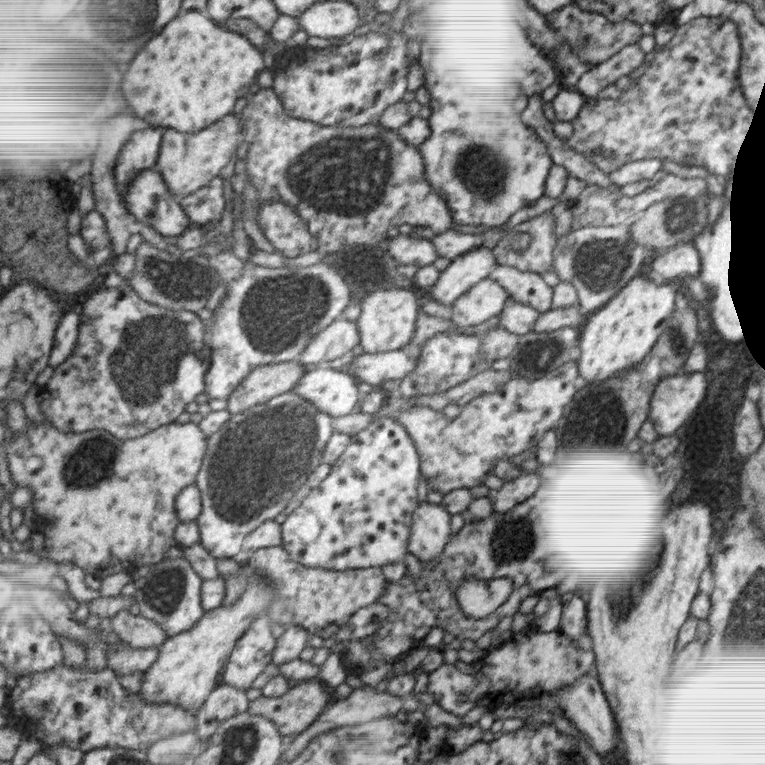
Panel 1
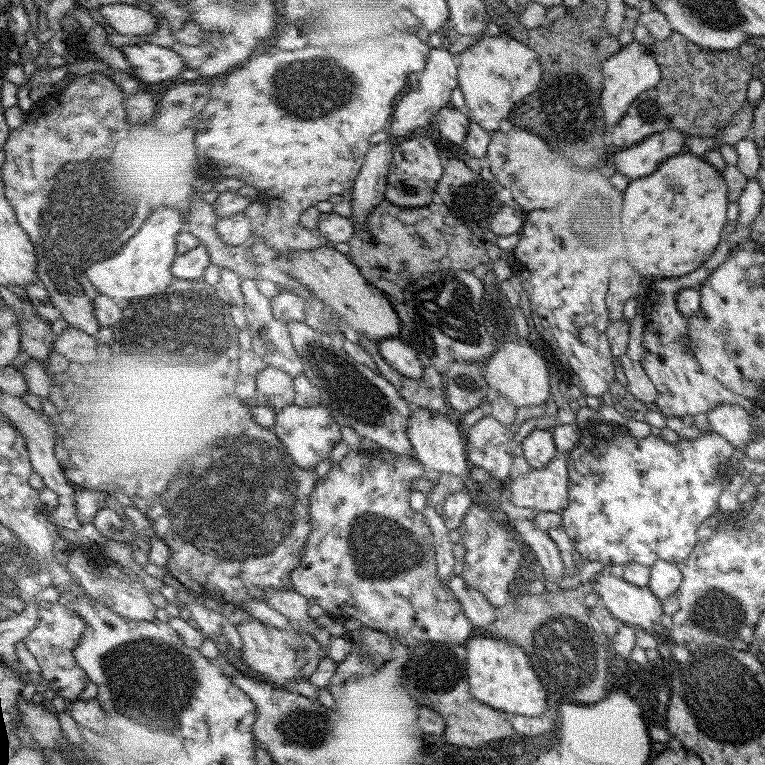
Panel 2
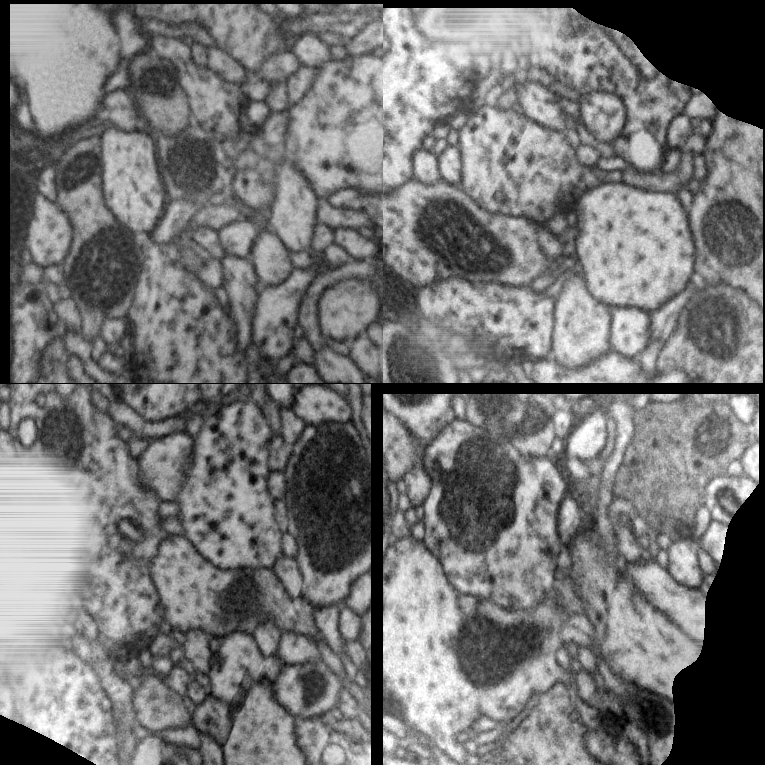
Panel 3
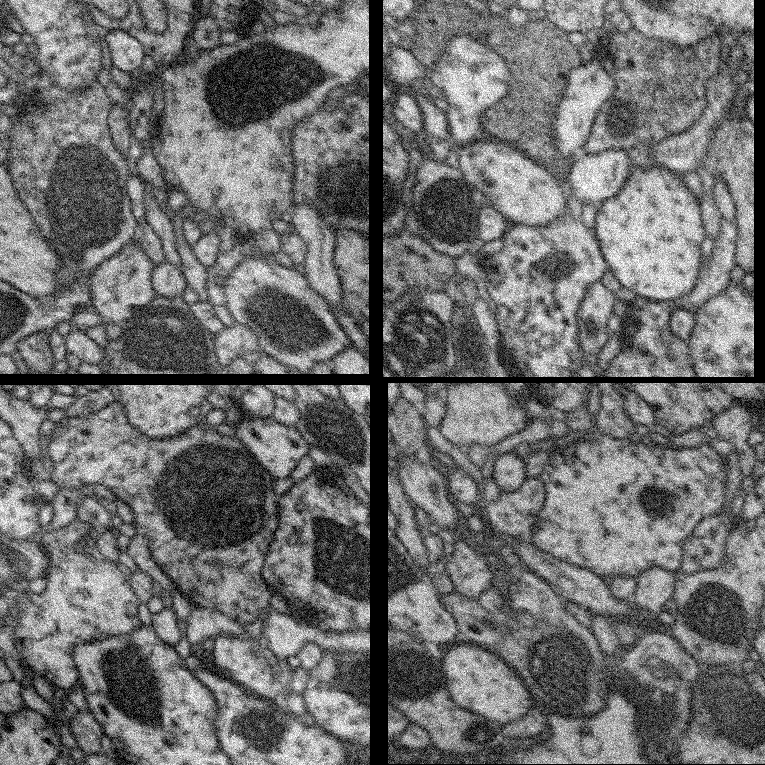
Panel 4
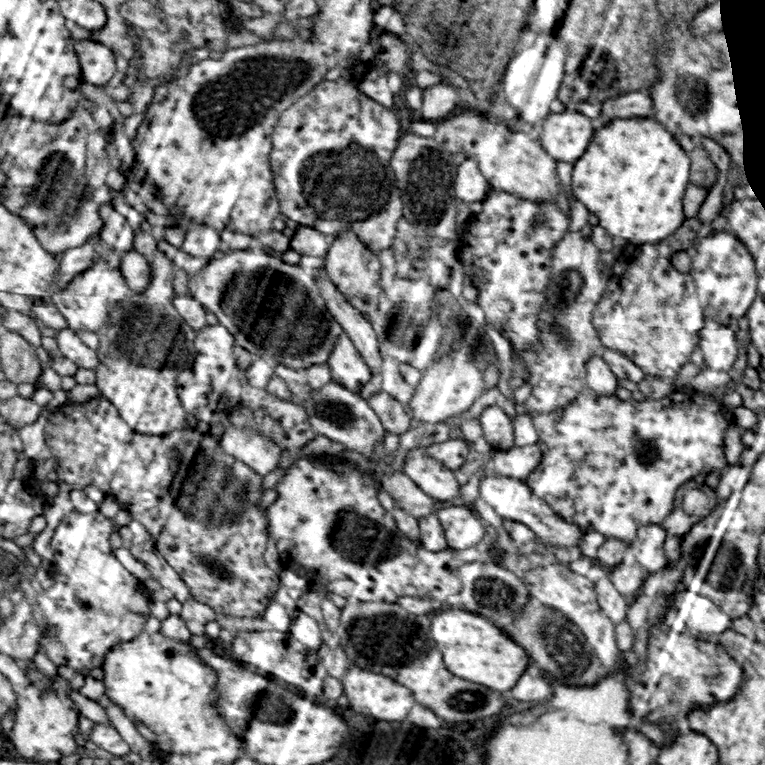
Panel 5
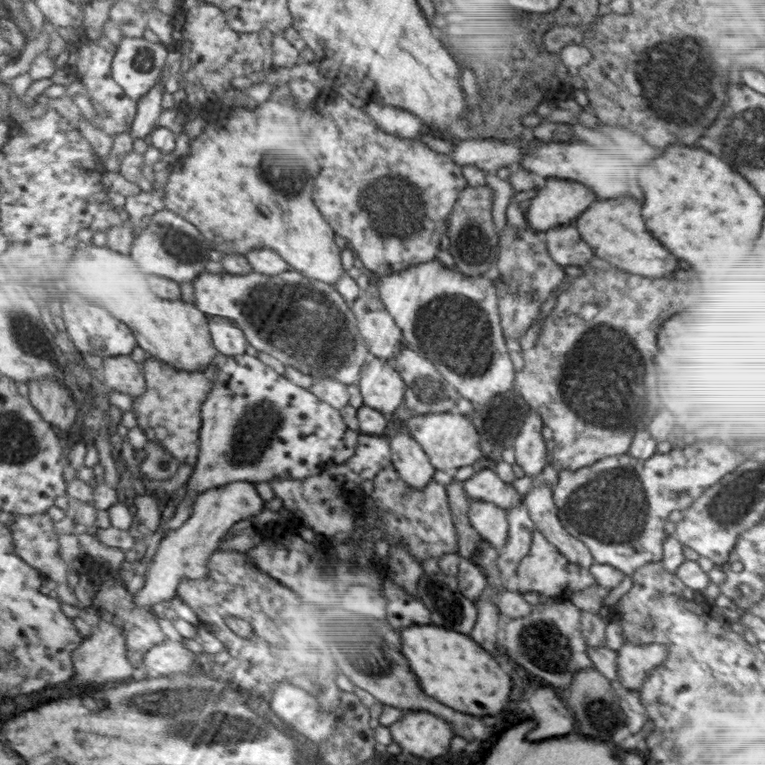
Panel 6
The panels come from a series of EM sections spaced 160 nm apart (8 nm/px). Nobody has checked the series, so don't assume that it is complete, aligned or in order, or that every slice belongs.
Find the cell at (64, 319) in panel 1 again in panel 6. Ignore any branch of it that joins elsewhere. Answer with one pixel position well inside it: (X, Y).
(398, 122)

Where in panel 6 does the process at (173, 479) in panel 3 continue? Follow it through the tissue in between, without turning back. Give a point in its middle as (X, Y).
(183, 554)

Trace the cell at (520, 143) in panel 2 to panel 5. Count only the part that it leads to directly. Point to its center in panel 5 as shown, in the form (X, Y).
(512, 164)

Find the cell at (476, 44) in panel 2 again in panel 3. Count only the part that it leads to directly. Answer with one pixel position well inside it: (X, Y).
(588, 440)

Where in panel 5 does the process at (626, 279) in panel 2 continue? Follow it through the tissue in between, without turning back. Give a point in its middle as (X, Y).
(557, 364)

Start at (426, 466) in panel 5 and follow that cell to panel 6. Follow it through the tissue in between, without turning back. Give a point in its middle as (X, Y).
(491, 522)

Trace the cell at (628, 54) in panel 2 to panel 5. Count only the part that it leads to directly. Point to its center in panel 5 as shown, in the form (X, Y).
(535, 76)

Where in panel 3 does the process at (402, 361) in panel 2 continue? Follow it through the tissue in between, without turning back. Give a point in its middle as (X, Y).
(316, 401)

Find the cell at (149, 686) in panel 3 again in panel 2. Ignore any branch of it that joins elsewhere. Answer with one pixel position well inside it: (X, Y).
(37, 338)

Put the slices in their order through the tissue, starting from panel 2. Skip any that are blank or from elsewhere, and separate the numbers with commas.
2, 4, 5, 3, 1, 6

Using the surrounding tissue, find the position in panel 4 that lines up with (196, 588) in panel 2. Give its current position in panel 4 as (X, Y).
(178, 579)

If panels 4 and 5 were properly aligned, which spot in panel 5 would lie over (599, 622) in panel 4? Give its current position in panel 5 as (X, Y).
(599, 581)

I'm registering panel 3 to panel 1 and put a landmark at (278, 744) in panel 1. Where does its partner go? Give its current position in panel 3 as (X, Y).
(141, 737)

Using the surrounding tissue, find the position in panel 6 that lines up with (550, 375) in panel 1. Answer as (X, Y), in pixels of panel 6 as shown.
(423, 603)

